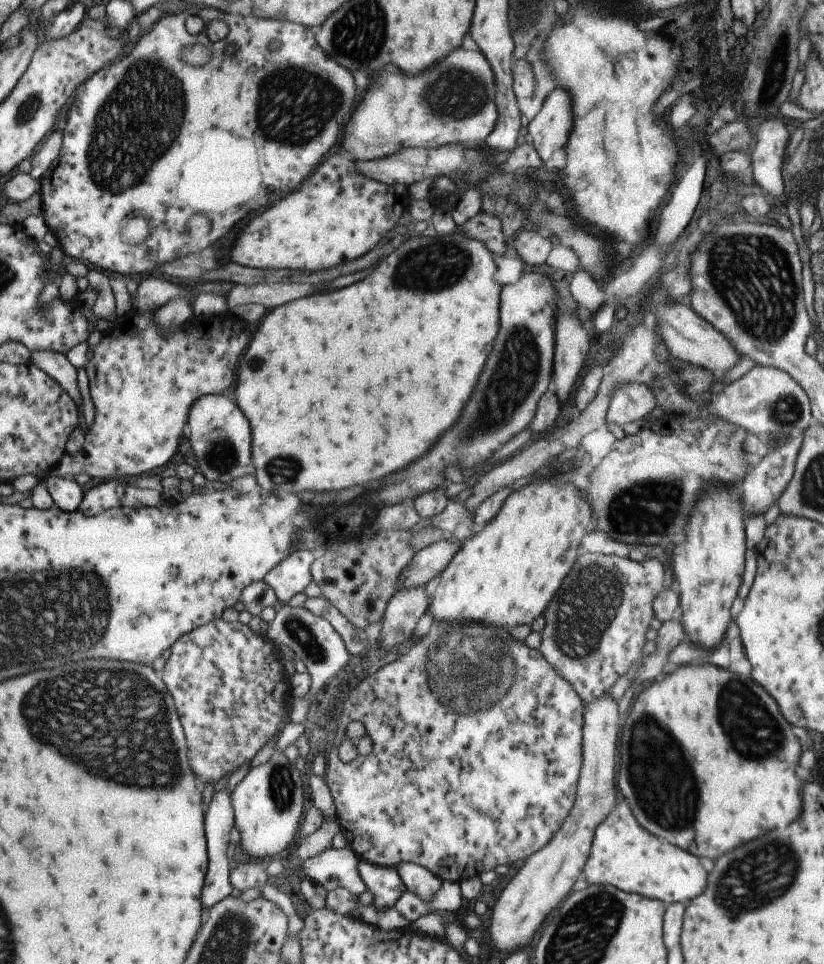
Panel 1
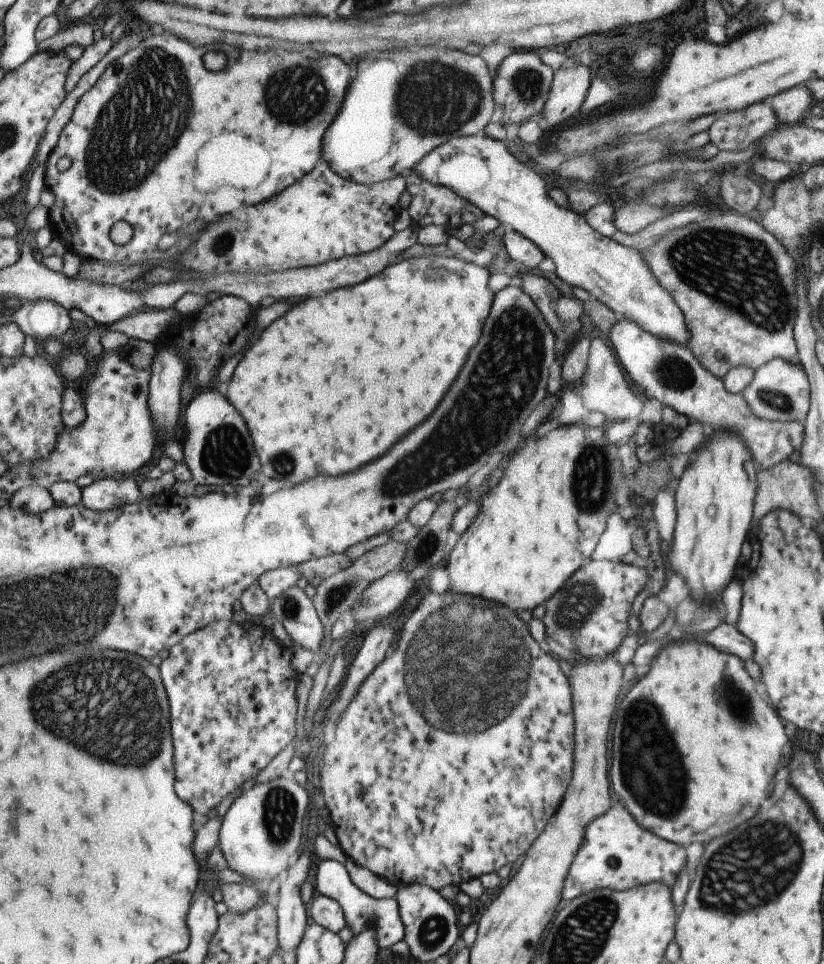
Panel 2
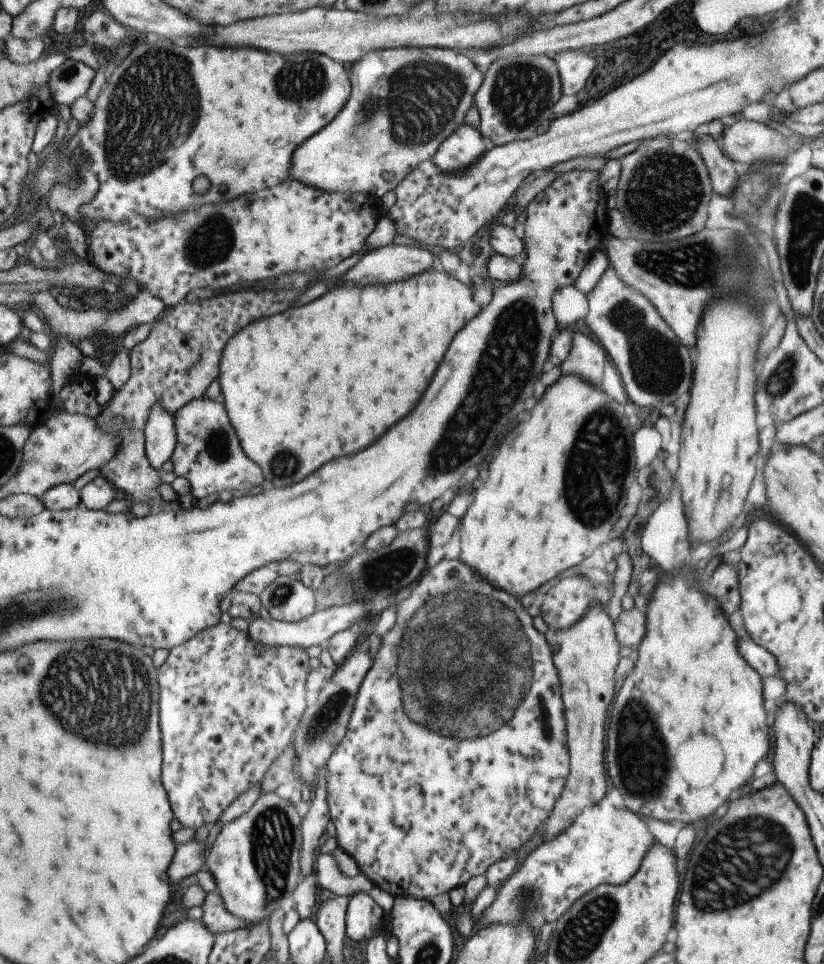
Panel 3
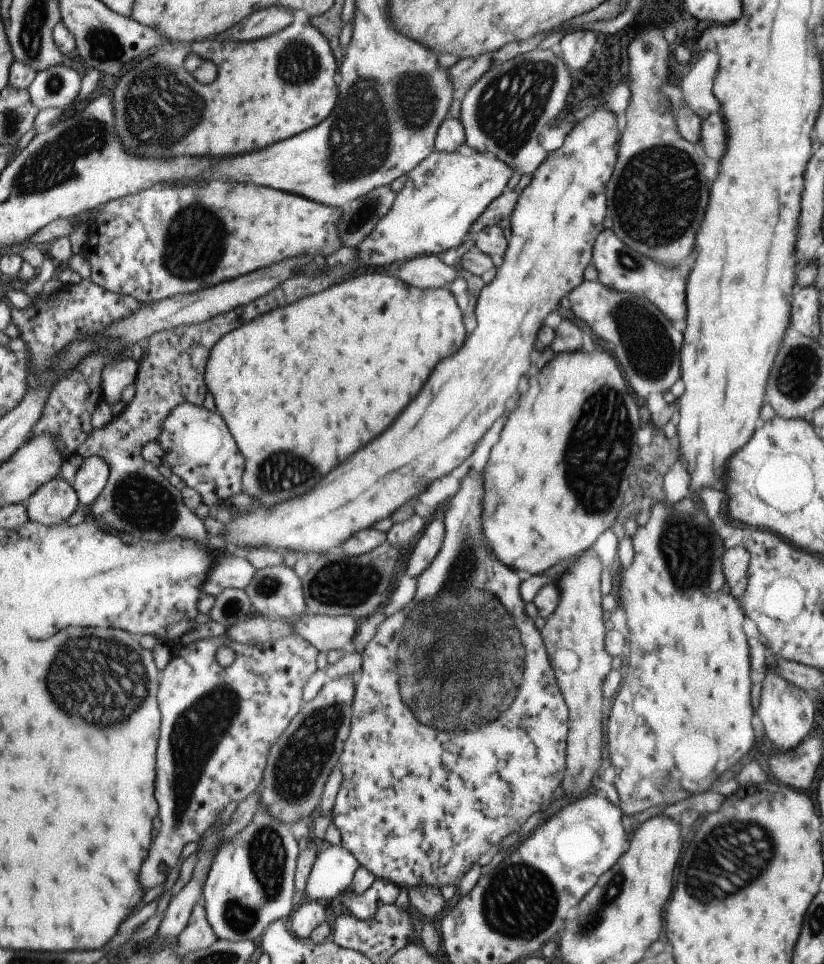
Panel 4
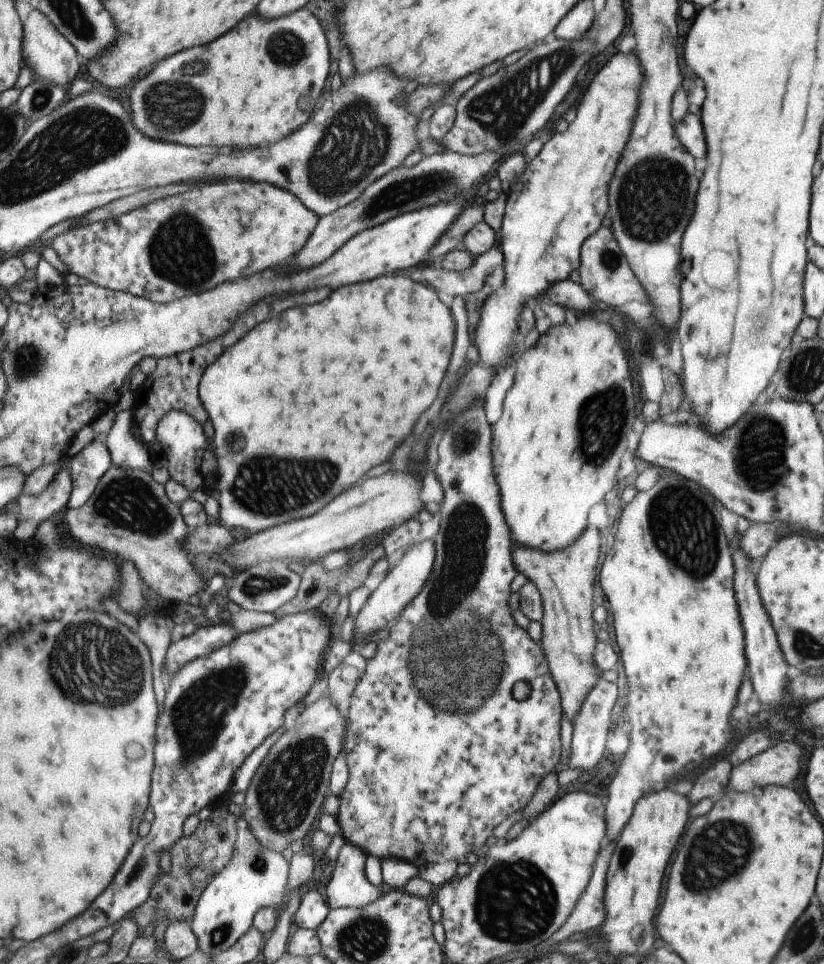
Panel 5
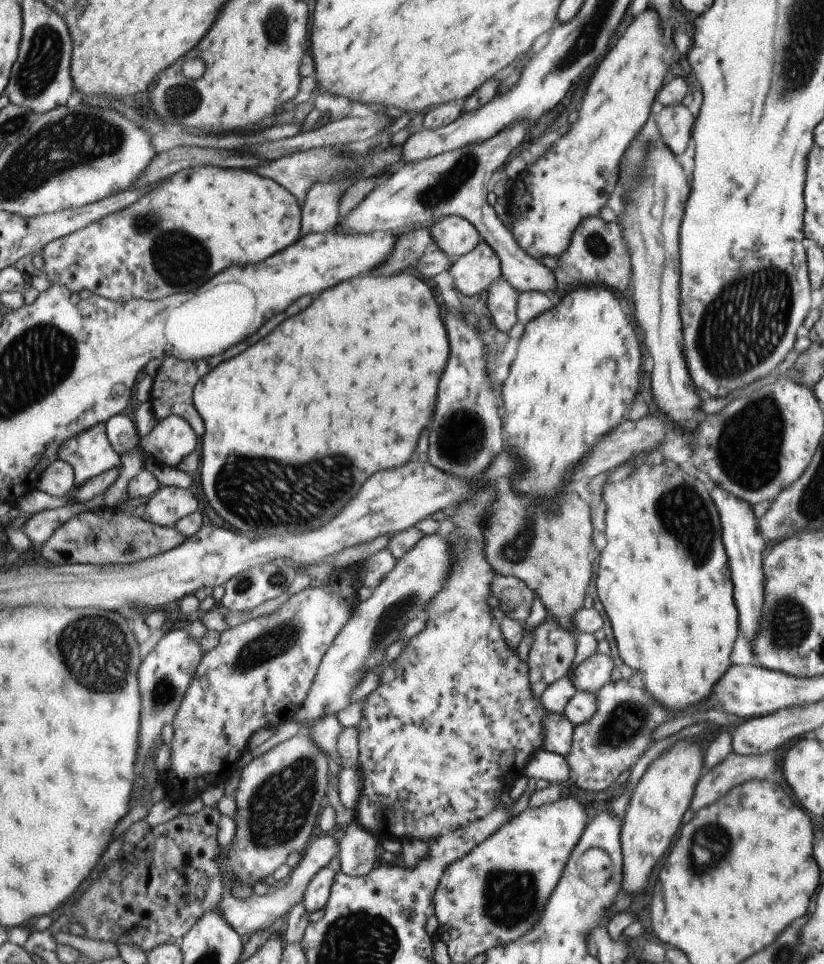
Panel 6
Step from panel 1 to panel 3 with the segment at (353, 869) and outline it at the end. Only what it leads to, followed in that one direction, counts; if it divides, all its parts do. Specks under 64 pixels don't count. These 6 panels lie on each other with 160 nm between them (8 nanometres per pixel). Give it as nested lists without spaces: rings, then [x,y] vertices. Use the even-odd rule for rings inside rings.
[[[357,891],[346,904],[344,933],[355,942],[366,941],[373,933],[382,931],[389,918],[367,894]]]

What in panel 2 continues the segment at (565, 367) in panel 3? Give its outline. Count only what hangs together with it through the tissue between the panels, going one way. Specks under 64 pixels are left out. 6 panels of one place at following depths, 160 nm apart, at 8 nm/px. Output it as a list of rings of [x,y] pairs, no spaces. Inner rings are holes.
[[[599,337],[591,338],[588,346],[588,357],[582,375],[574,383],[563,383],[564,385],[556,393],[556,399],[561,398],[565,392],[571,392],[577,396],[588,411],[601,412],[605,416],[605,424],[611,421],[642,422],[641,409],[649,401],[647,395],[639,394],[635,388],[629,384],[627,376],[624,374],[616,357],[611,354],[603,340]]]

